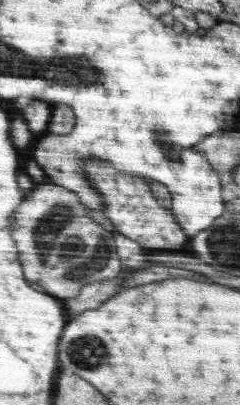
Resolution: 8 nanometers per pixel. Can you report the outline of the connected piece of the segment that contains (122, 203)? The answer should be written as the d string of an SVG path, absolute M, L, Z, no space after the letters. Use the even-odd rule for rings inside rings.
M84 160L84 164L88 164L84 168L86 177L90 178L92 186L104 198L104 214L118 233L151 252L173 252L176 250L172 248L181 248L190 241L190 236L180 226L175 214L156 199L151 185L148 185L144 178L116 172L102 160Z

